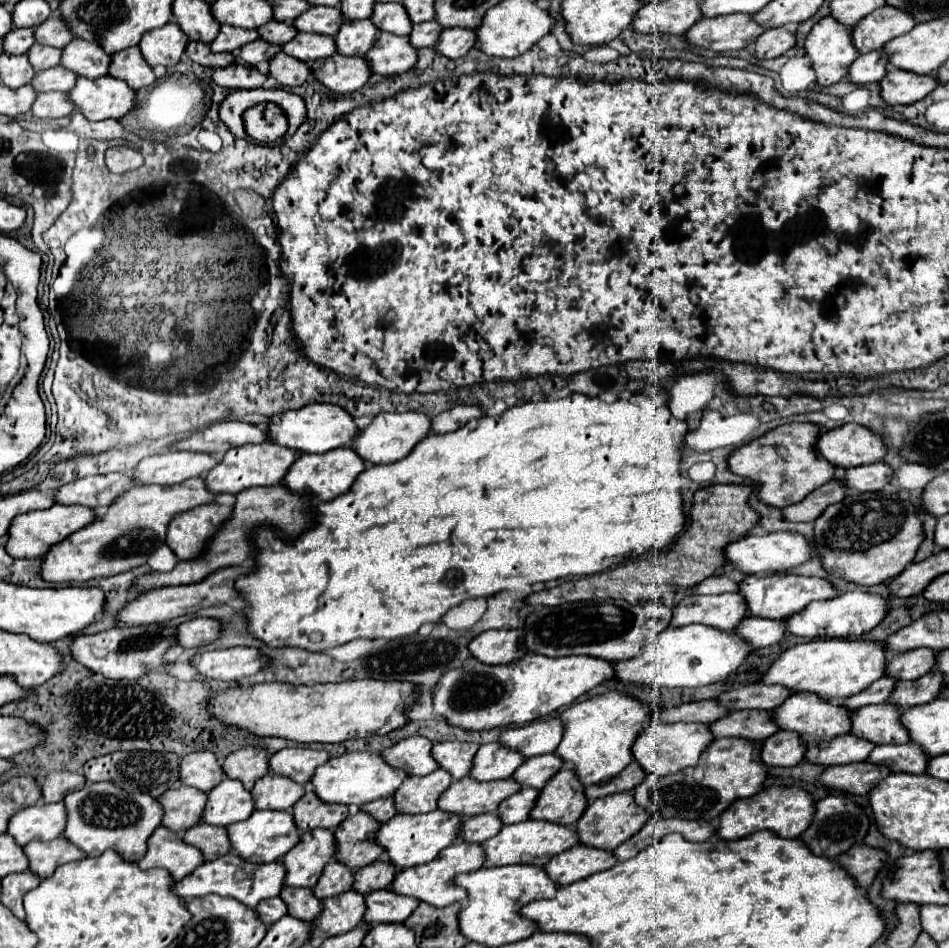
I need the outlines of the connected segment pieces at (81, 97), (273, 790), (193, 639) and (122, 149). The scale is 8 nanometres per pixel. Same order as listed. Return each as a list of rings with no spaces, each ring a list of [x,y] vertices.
[[[110,76],[78,78],[68,96],[88,120],[118,120],[136,108],[136,90]]]
[[[274,772],[262,776],[252,788],[258,810],[290,810],[304,792],[306,788],[302,784],[290,782],[290,778],[282,778]]]
[[[194,618],[176,628],[176,644],[182,648],[200,648],[220,636],[220,624],[210,618]]]
[[[112,146],[106,152],[106,166],[112,172],[122,174],[122,172],[128,172],[128,170],[142,166],[142,156],[130,146]]]

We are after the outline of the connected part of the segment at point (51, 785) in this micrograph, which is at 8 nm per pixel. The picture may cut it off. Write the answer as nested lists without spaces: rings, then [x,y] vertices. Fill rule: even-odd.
[[[52,772],[46,776],[42,784],[42,800],[44,802],[62,802],[66,794],[80,790],[86,784],[86,776],[82,772]]]

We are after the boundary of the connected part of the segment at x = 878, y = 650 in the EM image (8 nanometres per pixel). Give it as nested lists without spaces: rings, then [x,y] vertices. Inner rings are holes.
[[[812,640],[806,644],[798,644],[788,648],[764,674],[762,682],[782,684],[796,692],[816,692],[828,700],[844,700],[854,696],[878,678],[886,674],[888,650],[884,642],[874,640]]]

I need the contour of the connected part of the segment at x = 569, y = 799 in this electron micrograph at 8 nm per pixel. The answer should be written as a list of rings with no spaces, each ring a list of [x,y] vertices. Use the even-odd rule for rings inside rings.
[[[560,770],[550,782],[542,788],[532,818],[550,820],[556,824],[576,824],[586,812],[586,794],[582,782],[574,778],[574,770]]]

